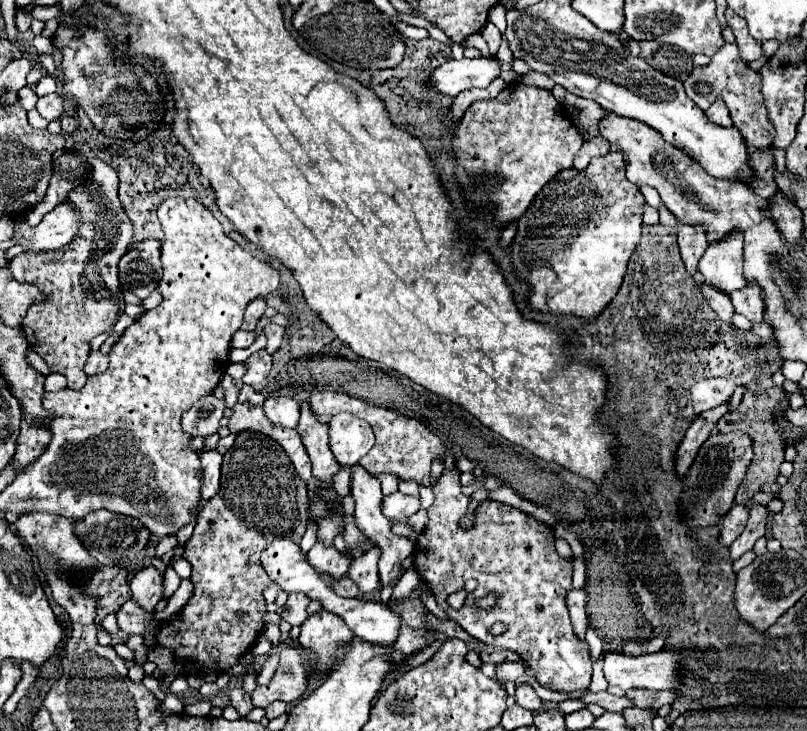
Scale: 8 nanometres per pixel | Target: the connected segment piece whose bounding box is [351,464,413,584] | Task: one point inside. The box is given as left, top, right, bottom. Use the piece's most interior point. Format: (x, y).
(366, 489)

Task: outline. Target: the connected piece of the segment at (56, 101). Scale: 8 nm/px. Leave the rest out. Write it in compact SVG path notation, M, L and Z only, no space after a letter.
M47 94L37 100L37 112L45 120L57 120L63 114L63 100L59 94Z

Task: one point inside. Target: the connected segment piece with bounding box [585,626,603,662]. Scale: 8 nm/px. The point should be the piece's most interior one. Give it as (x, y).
(593, 640)

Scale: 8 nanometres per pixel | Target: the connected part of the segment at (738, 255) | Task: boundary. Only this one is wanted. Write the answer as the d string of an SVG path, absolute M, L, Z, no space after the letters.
M735 228L729 236L717 240L707 248L699 262L701 274L707 282L719 286L725 292L741 290L747 286L743 274L743 232Z

